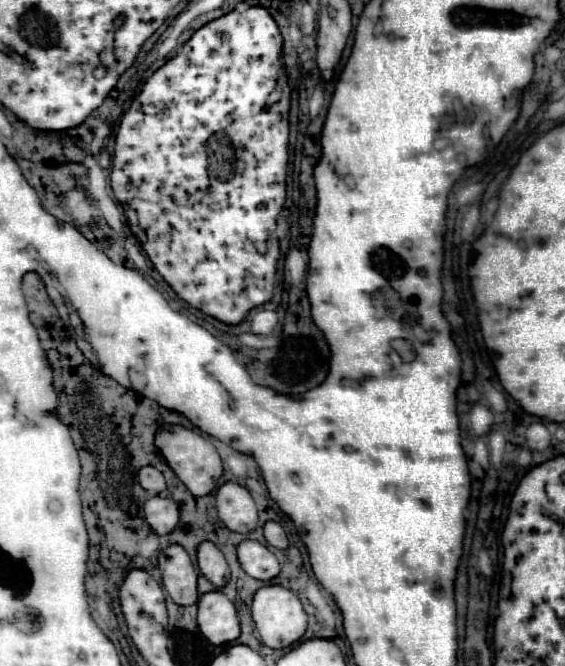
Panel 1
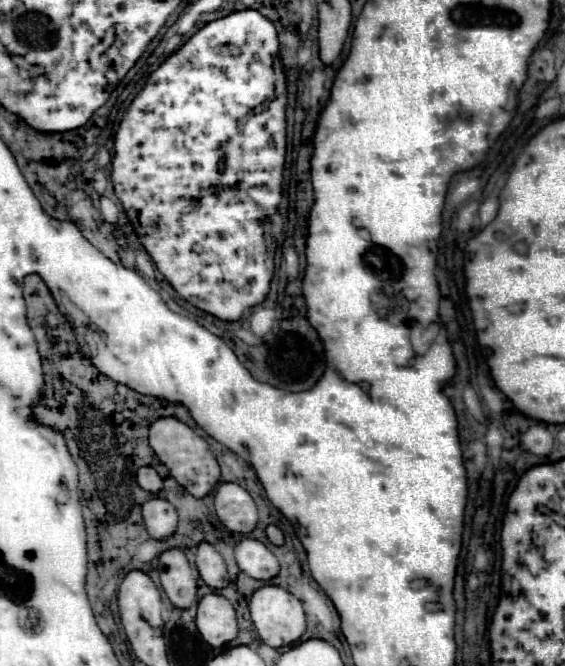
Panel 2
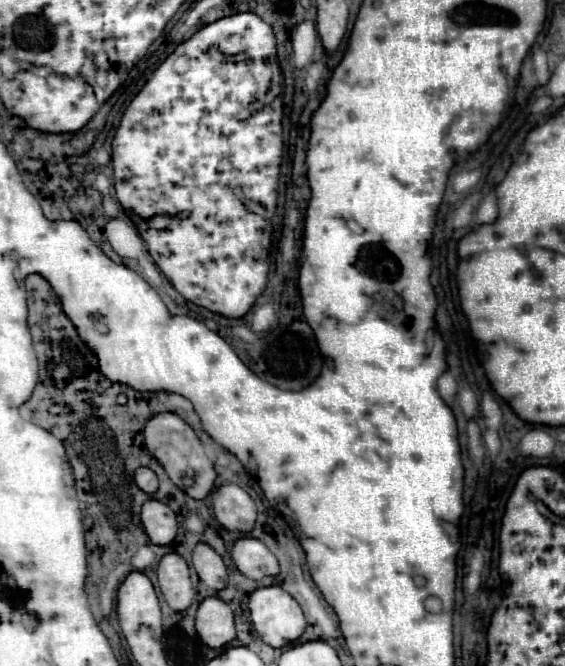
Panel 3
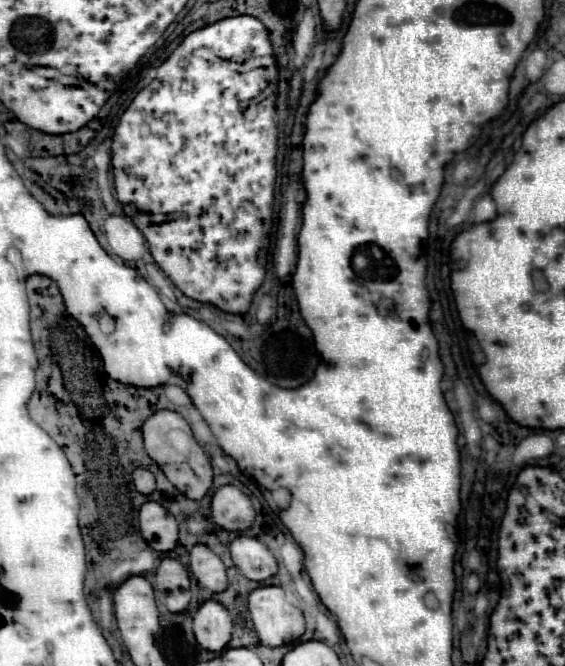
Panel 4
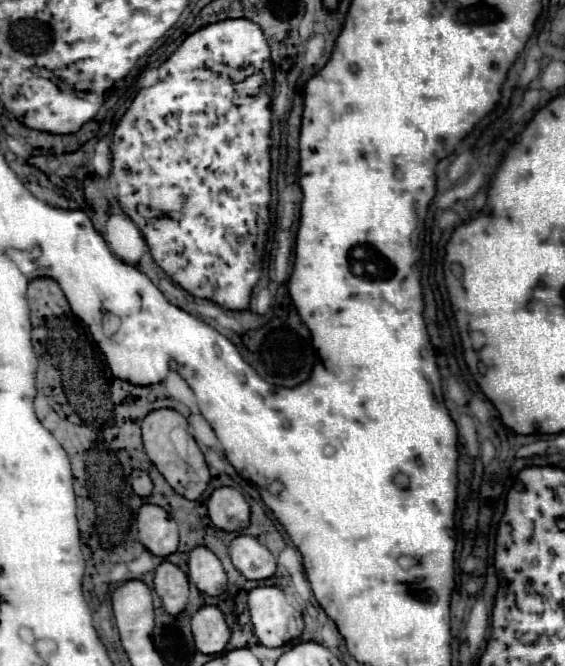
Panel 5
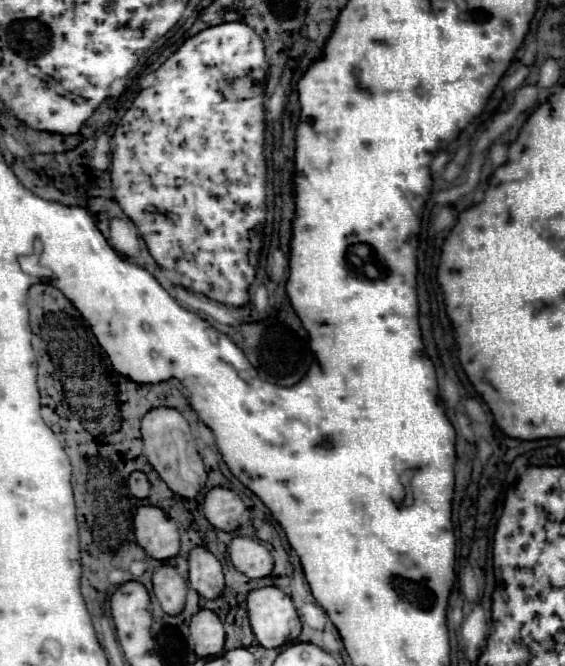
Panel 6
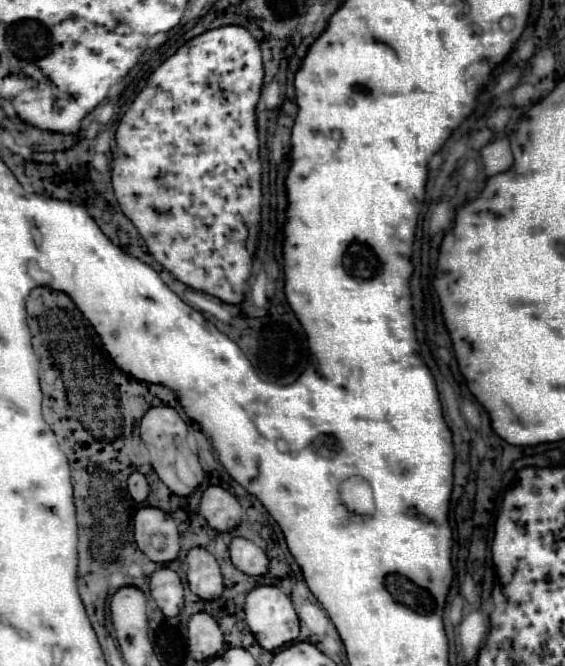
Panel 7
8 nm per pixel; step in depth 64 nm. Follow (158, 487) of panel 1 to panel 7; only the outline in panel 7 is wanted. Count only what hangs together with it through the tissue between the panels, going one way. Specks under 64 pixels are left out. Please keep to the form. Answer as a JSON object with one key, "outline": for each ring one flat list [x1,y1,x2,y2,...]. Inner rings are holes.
{"outline":[[134,472,128,478,128,492,130,492,130,496,136,502,144,502,146,500,146,496,148,496,148,482,146,482,146,478,140,472]]}

